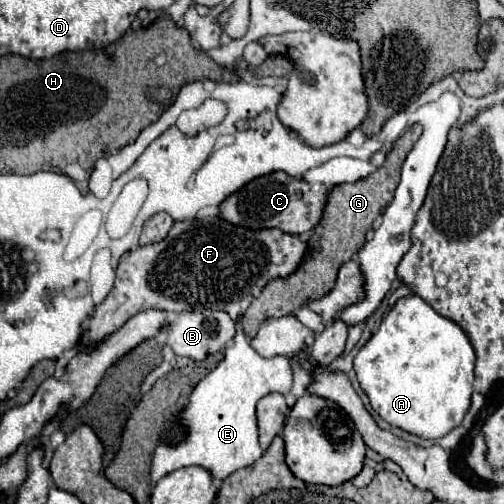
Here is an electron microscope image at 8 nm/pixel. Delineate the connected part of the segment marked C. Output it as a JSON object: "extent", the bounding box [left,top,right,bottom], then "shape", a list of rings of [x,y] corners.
{"extent":[220,171,328,237],"shape":[[[274,171],[270,175],[250,181],[242,189],[238,189],[230,197],[226,197],[220,203],[220,219],[228,221],[232,225],[238,225],[238,227],[248,227],[252,231],[280,229],[284,233],[300,237],[318,225],[324,203],[326,203],[326,193],[328,193],[328,189],[322,183],[310,185],[302,179],[290,177],[284,171]]]}

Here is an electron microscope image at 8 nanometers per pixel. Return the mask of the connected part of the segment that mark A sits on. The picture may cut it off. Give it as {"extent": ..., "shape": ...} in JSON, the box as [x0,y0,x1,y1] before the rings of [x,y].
{"extent":[354,295,474,439],"shape":[[[408,295],[396,301],[396,305],[384,317],[380,329],[358,351],[354,359],[354,371],[360,387],[370,399],[372,409],[384,421],[424,439],[438,439],[458,427],[470,407],[470,395],[474,391],[474,361],[474,347],[462,327],[452,319],[436,313],[418,295]]]}

